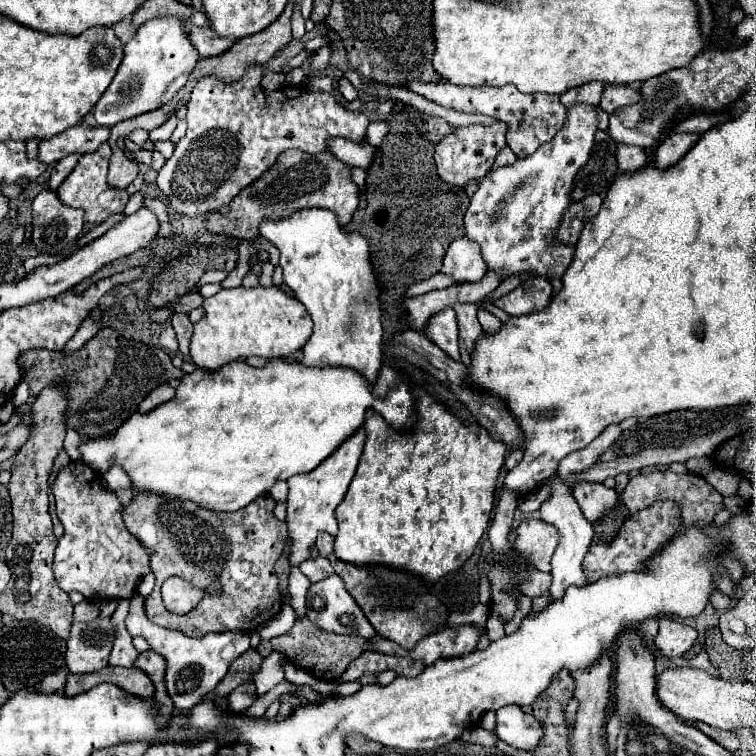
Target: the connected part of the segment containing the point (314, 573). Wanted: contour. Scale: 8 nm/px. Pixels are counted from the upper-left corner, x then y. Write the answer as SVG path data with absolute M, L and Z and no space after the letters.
M322 556L310 558L310 560L302 562L302 564L300 564L300 570L310 578L312 584L314 584L314 582L320 582L320 580L324 580L324 578L328 578L328 576L334 574L334 570L332 570L332 566L330 566L330 560L328 560L328 558L322 558Z

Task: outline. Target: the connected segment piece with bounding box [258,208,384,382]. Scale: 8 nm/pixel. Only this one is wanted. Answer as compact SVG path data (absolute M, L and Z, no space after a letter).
M302 208L288 218L272 220L264 218L258 226L262 240L268 240L280 250L280 266L284 272L284 284L294 296L306 306L312 316L314 332L302 350L302 364L314 366L348 366L362 372L370 382L376 382L378 370L382 368L382 304L380 286L370 260L370 244L360 234L348 234L340 224L338 216L324 208Z

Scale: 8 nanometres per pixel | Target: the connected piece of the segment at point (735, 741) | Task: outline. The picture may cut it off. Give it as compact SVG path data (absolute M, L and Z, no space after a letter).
M696 724L696 726L704 734L708 734L710 738L714 738L716 742L720 742L727 750L734 752L740 748L740 740L734 732L712 728L712 726L706 726L706 724Z

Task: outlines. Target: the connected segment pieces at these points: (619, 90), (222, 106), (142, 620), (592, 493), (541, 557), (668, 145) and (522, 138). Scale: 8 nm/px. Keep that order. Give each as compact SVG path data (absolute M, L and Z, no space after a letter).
M608 86L602 94L602 102L600 108L604 108L604 112L612 114L614 110L628 106L628 104L636 104L642 100L640 90L632 90L630 86Z
M250 66L246 74L232 84L224 84L214 76L198 80L192 96L186 104L188 108L188 132L176 144L174 154L166 160L164 168L158 172L158 188L170 198L176 212L186 216L200 216L230 204L232 198L260 178L284 150L304 150L310 154L328 150L326 140L332 136L342 136L354 142L362 142L366 136L366 126L370 120L362 112L348 112L336 104L332 94L312 92L302 86L284 86L276 92L264 92L260 86L262 68Z
M138 592L130 600L126 628L132 636L144 636L150 648L166 660L166 690L176 710L190 710L192 706L196 706L226 676L230 664L250 648L250 638L246 632L222 632L206 634L204 638L190 638L180 632L160 628L144 616L144 596Z
M580 482L572 494L574 494L584 518L592 524L598 524L618 504L616 490L610 490L602 484Z
M526 518L518 530L518 538L514 540L514 550L524 556L534 568L542 572L550 572L550 558L560 542L560 534L552 524L544 524L540 518Z
M696 132L668 134L656 148L656 166L670 168L698 142L698 138L700 138L700 134L696 134Z
M412 80L404 88L424 96L430 102L436 102L446 108L454 108L460 112L472 112L472 114L488 114L498 120L502 120L508 130L506 130L506 140L516 158L526 158L536 148L556 136L556 132L564 126L566 122L566 110L560 104L560 96L552 94L522 94L514 86L456 86L446 80L440 82L422 82L422 80Z

